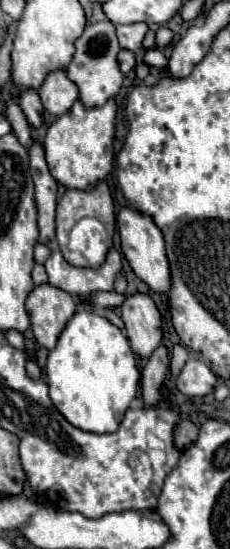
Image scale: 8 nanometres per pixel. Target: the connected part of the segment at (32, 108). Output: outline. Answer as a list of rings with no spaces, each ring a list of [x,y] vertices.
[[[34,90],[24,92],[24,94],[20,96],[20,108],[22,108],[22,112],[24,112],[28,124],[30,124],[32,128],[40,128],[44,106],[42,106],[42,102],[40,102],[40,98],[38,98],[38,92],[34,92]]]

